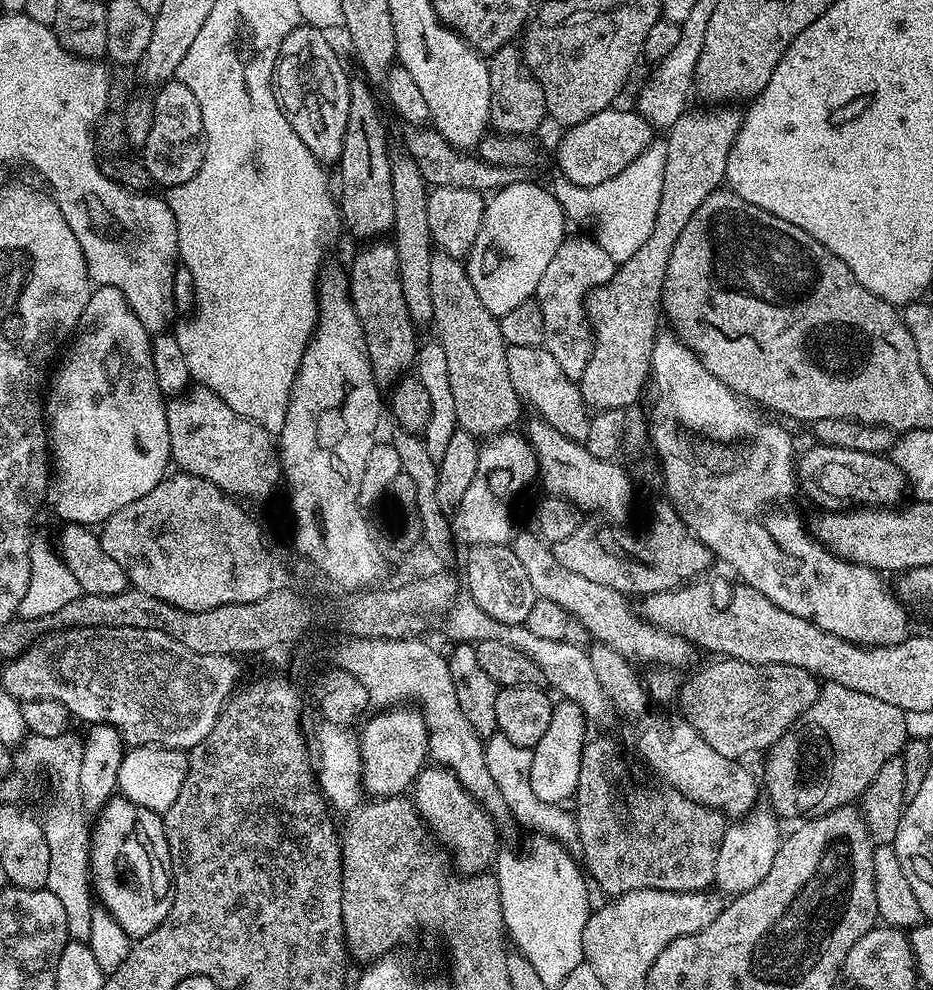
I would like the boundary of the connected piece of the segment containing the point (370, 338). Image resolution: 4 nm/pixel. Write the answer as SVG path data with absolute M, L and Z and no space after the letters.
M377 238L360 246L356 257L352 260L352 269L347 269L348 294L352 297L352 305L358 314L358 322L362 326L364 335L364 351L368 354L368 361L377 384L391 386L401 376L411 373L416 363L416 349L418 326L410 318L406 310L406 298L402 295L402 278L398 278L398 254L395 246L387 239Z

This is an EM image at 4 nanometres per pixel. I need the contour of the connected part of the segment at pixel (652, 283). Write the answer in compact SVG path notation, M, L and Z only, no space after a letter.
M700 106L697 112L686 110L679 118L678 122L674 122L672 128L667 129L668 145L664 148L664 156L662 152L662 194L658 202L658 214L654 220L654 230L650 230L650 238L646 238L646 242L642 242L642 247L635 252L630 258L626 258L626 262L617 267L614 278L610 278L610 282L606 282L591 289L586 301L588 309L588 321L592 323L592 353L590 354L590 362L586 362L586 370L580 379L580 393L584 399L584 407L592 412L601 412L602 410L618 410L619 408L628 410L636 399L646 392L646 385L650 380L652 371L652 351L656 345L656 337L660 320L662 324L662 305L660 303L660 295L664 289L666 282L666 266L670 266L670 254L674 250L674 242L678 242L678 234L682 234L682 230L686 226L686 222L690 222L690 218L694 218L694 210L698 210L698 206L702 206L702 202L706 202L706 198L711 192L717 191L725 183L726 180L726 162L730 158L730 150L734 146L734 138L738 138L738 130L740 129L740 121L742 119L741 109L736 109L736 106Z

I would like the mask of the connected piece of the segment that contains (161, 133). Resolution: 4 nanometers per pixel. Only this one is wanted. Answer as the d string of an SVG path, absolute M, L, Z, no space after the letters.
M173 78L167 84L159 85L157 92L160 93L155 93L154 96L154 118L150 134L147 135L142 145L142 151L144 151L142 159L153 185L159 186L161 184L161 189L167 190L182 182L190 182L190 178L194 178L194 174L198 174L204 157L204 123L202 122L202 106L198 106L198 98L194 98L190 86L186 86L180 80Z

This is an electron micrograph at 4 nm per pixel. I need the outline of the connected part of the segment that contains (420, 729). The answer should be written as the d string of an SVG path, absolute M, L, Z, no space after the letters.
M393 706L369 715L364 722L364 729L358 732L363 791L372 798L405 795L429 759L428 727L423 711L412 706Z

